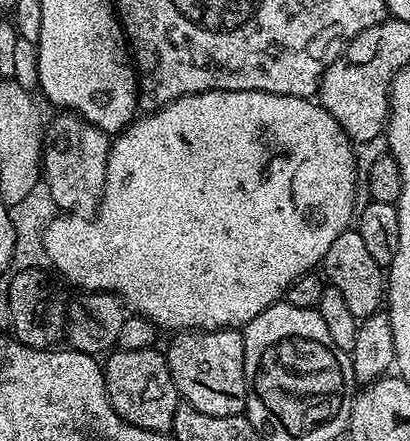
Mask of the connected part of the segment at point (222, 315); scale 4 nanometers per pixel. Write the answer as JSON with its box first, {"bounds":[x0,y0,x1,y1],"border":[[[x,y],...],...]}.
{"bounds":[44,90,356,330],"border":[[[206,90],[198,94],[190,94],[178,98],[174,102],[165,104],[162,108],[149,111],[147,114],[141,115],[132,121],[123,132],[119,133],[111,141],[108,149],[108,165],[106,166],[106,182],[104,183],[104,192],[100,196],[100,207],[97,220],[87,220],[84,214],[60,214],[55,220],[48,223],[44,229],[44,249],[48,255],[47,263],[53,264],[66,279],[72,284],[77,284],[80,288],[85,288],[85,293],[93,292],[113,292],[115,296],[121,297],[129,309],[134,310],[135,315],[142,316],[147,320],[151,320],[157,329],[176,328],[175,330],[215,330],[217,328],[235,328],[251,322],[254,318],[258,318],[258,314],[262,314],[262,310],[266,310],[272,304],[281,303],[285,299],[286,293],[290,285],[298,278],[305,276],[307,272],[313,271],[323,261],[326,250],[330,250],[330,246],[334,243],[334,238],[338,238],[338,234],[349,231],[350,222],[353,223],[354,217],[354,186],[356,185],[356,150],[352,143],[352,139],[346,134],[346,130],[342,130],[342,126],[338,124],[334,114],[330,114],[315,99],[306,96],[283,96],[282,94],[270,94],[269,92],[259,92],[258,90]]]}

